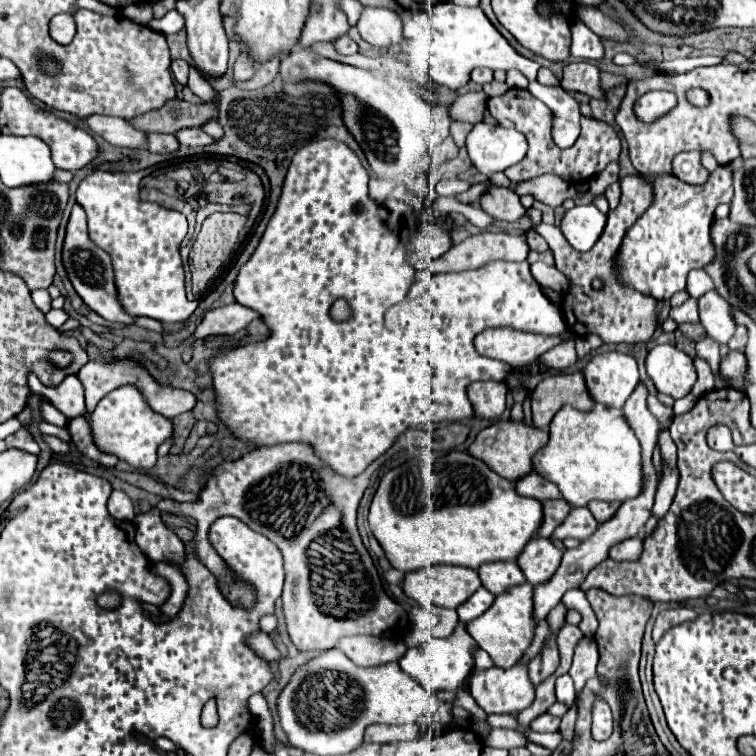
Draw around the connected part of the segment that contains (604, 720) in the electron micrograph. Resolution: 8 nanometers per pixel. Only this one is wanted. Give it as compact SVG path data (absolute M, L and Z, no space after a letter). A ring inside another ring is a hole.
M598 698L592 708L592 736L596 740L606 740L606 738L610 738L612 730L614 730L612 712L610 712L608 704Z

